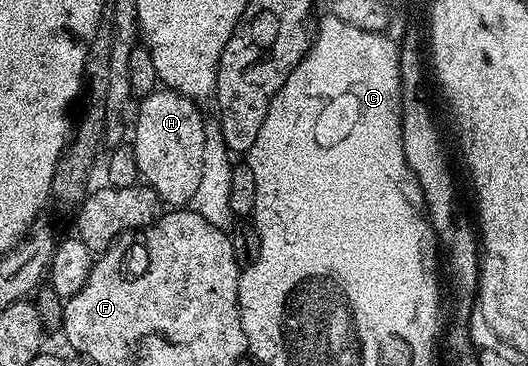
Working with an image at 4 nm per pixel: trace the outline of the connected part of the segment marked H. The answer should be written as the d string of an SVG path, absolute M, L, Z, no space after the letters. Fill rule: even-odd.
M156 90L142 97L133 143L140 177L167 206L187 206L201 181L205 135L198 106L188 96Z

